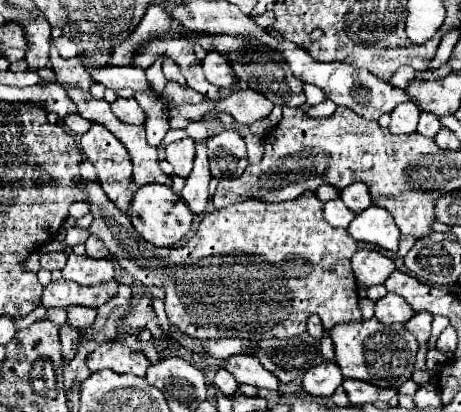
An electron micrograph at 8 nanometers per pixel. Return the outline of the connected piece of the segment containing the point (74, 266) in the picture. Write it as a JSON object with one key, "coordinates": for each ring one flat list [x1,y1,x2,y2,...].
{"coordinates":[[70,255,66,267,62,269,62,277,74,281,84,287,94,287,114,279,114,263,110,259,92,259,92,257,78,257]]}

